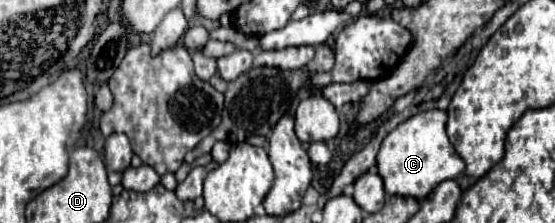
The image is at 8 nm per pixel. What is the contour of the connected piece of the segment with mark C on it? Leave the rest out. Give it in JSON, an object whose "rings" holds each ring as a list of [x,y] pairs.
{"rings":[[[440,109],[420,111],[400,123],[382,141],[376,161],[388,195],[414,197],[418,201],[422,201],[442,181],[458,179],[458,175],[464,171],[464,161],[446,137],[446,111]]]}

